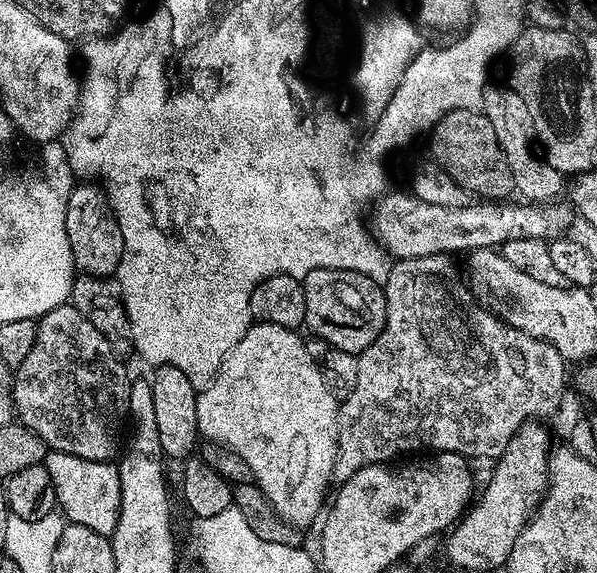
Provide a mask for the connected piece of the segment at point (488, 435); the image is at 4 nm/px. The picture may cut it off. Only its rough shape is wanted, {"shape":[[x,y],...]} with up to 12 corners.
{"shape":[[430,258],[388,270],[385,329],[339,403],[333,476],[494,461],[563,403],[568,364],[474,335]]}

